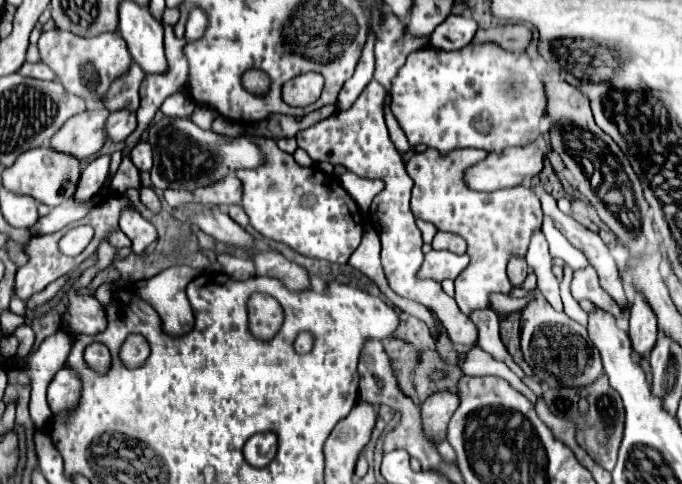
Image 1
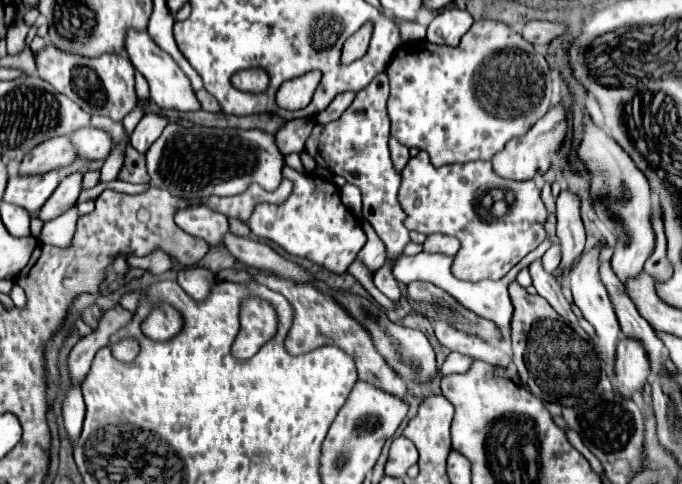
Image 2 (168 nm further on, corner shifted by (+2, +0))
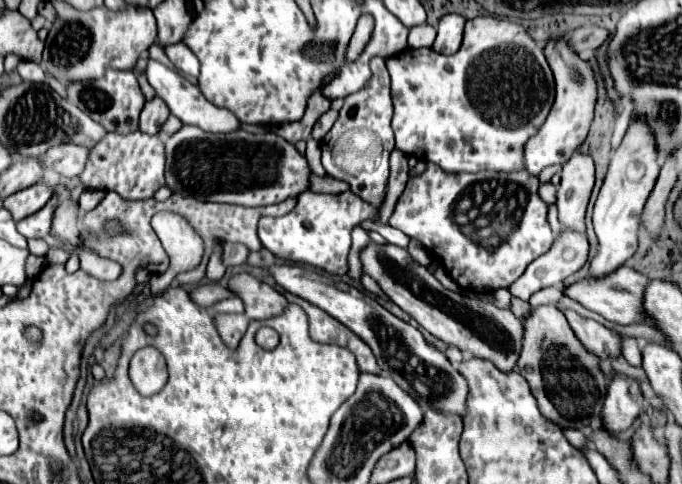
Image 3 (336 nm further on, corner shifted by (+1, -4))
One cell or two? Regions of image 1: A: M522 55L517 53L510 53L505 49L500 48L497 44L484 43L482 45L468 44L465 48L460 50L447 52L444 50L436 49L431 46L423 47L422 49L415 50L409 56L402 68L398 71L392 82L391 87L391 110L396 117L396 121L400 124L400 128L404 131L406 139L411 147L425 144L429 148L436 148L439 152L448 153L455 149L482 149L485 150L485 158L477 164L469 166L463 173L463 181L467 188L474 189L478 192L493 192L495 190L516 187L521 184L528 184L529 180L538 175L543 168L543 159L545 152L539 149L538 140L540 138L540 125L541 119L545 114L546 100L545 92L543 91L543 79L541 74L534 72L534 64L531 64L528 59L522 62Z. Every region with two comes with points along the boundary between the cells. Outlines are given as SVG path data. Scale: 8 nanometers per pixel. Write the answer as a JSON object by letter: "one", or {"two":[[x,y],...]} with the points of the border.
{"A":{"two":[[537,142],[530,142],[523,146],[508,146],[500,151],[491,151],[486,154]]}}

